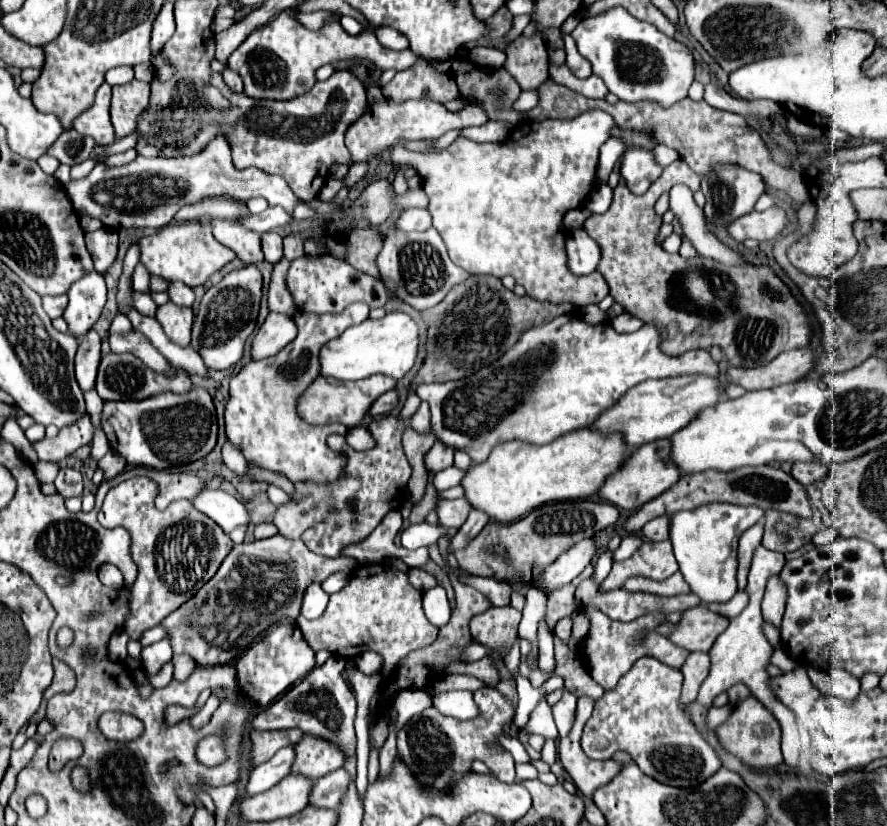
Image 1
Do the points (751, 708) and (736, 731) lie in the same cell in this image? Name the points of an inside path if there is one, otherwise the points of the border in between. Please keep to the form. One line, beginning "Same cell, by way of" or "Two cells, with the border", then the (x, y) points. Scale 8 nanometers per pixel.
Same cell, by way of (735, 722)

